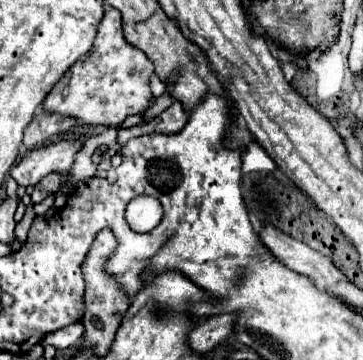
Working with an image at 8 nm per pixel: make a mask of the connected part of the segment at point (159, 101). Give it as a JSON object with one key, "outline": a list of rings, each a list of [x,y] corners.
{"outline":[[[165,93],[163,97],[157,97],[153,103],[151,103],[151,107],[145,111],[145,117],[147,117],[147,121],[149,119],[153,119],[155,115],[159,115],[159,113],[163,113],[169,105],[173,103],[173,99],[169,97],[169,93]]]}

